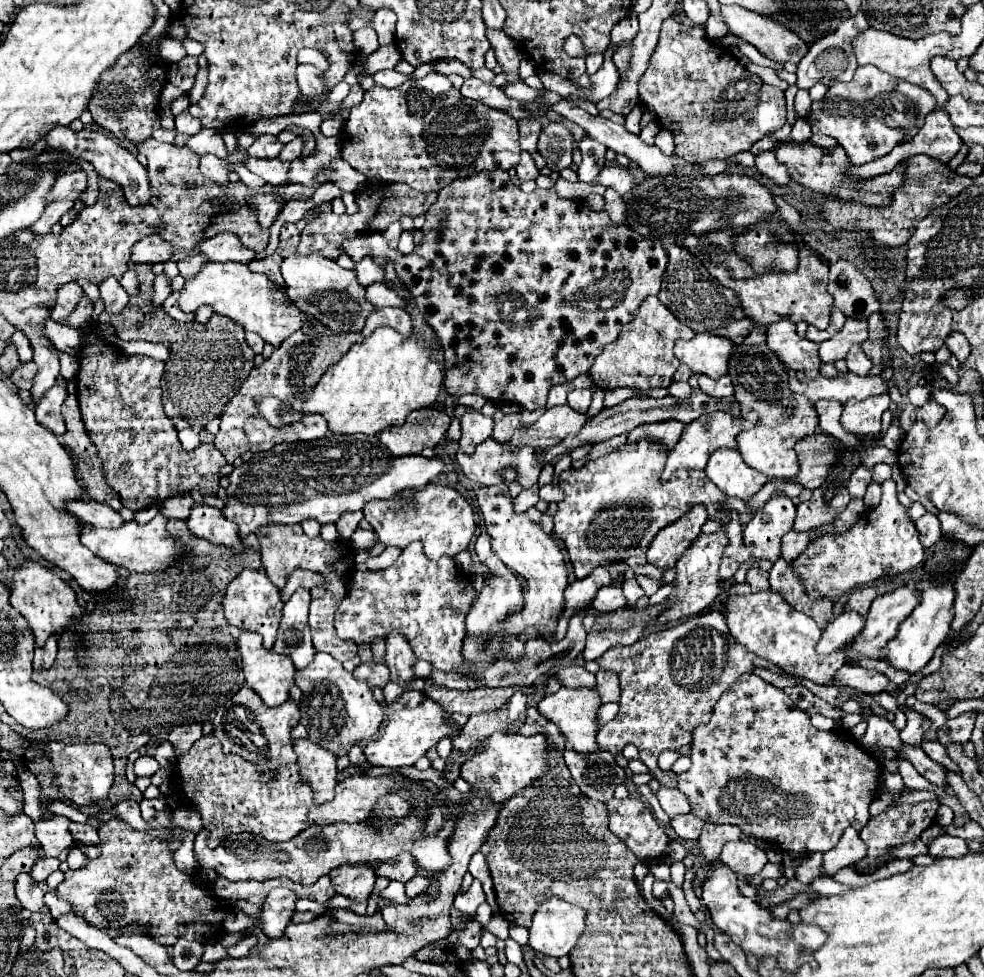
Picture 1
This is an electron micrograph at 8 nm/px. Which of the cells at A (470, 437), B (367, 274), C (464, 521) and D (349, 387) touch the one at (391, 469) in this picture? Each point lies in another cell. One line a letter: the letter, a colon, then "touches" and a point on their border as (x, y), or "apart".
A: apart
B: apart
C: touches (377, 498)
D: touches (352, 433)

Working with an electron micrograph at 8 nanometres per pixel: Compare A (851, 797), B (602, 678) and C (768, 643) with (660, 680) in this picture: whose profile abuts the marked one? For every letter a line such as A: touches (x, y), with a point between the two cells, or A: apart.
A: touches (716, 703)
B: touches (619, 684)
C: touches (734, 638)

